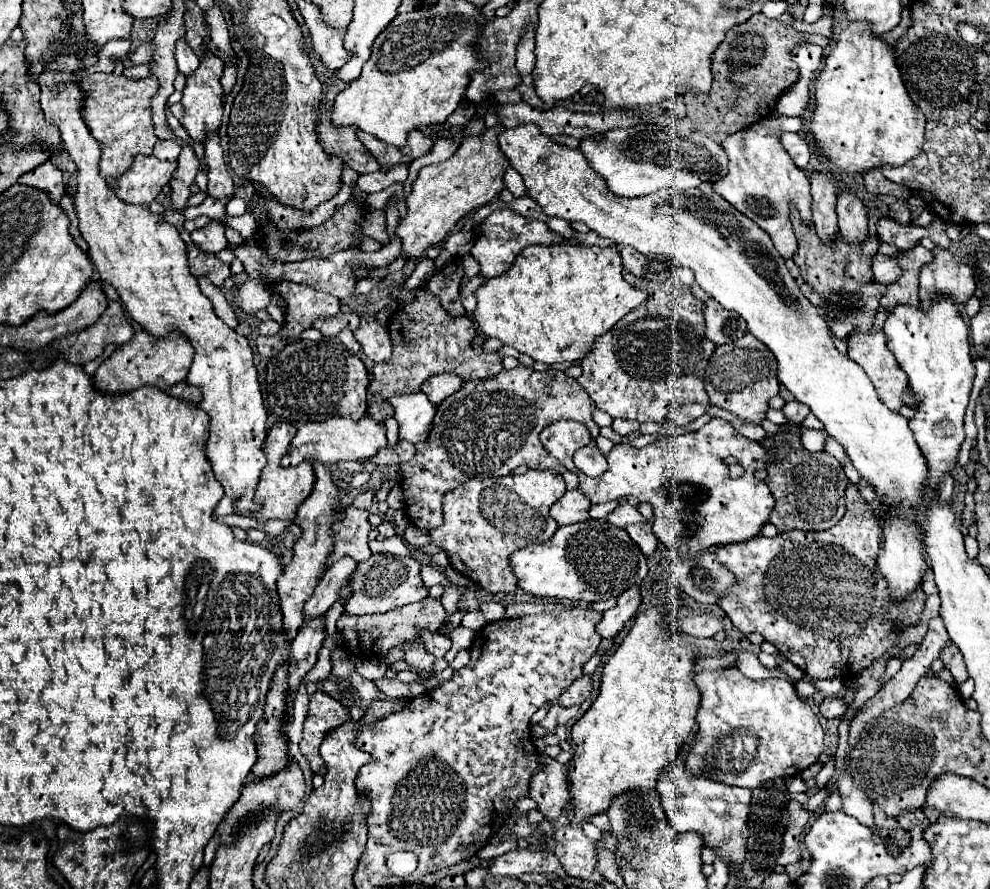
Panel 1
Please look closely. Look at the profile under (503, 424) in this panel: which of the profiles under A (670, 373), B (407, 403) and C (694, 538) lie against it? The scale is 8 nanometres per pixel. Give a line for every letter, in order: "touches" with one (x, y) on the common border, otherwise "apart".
A: touches (586, 393)
B: touches (430, 429)
C: touches (555, 422)

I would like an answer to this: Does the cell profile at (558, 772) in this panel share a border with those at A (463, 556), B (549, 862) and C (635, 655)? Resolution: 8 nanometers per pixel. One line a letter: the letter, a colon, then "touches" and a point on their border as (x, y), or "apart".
A: apart
B: apart
C: touches (568, 782)

